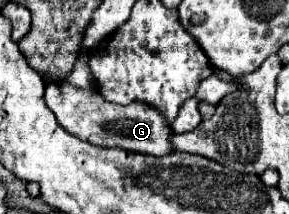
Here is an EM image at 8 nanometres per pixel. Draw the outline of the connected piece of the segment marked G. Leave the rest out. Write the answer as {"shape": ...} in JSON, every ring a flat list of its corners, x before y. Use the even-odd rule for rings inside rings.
{"shape":[[68,82,46,86,46,104,56,114,62,128,94,146,122,148,128,152,152,156,166,156,172,152,172,146,168,144,170,128,164,124,164,118,158,112,148,108,148,104,112,104,106,102,100,94,72,86]]}

